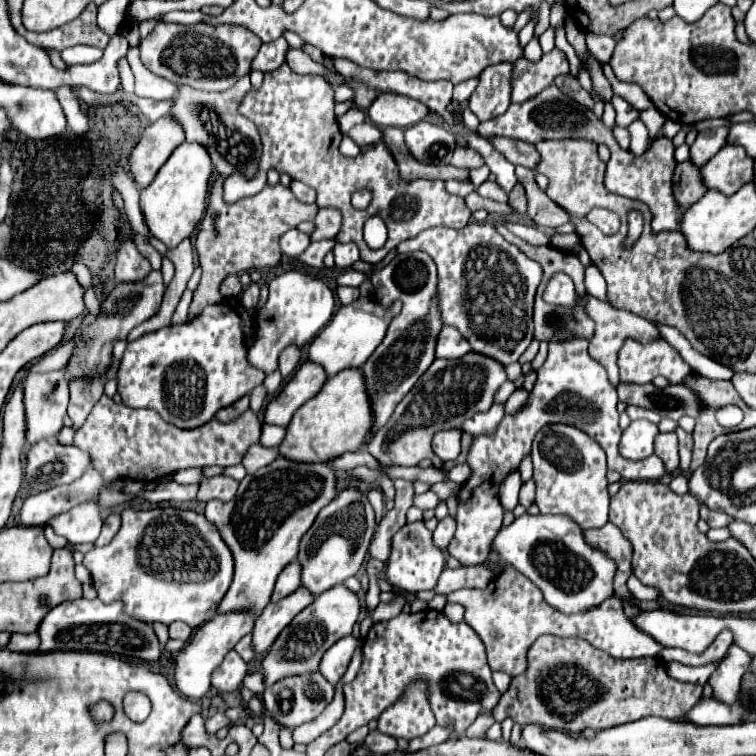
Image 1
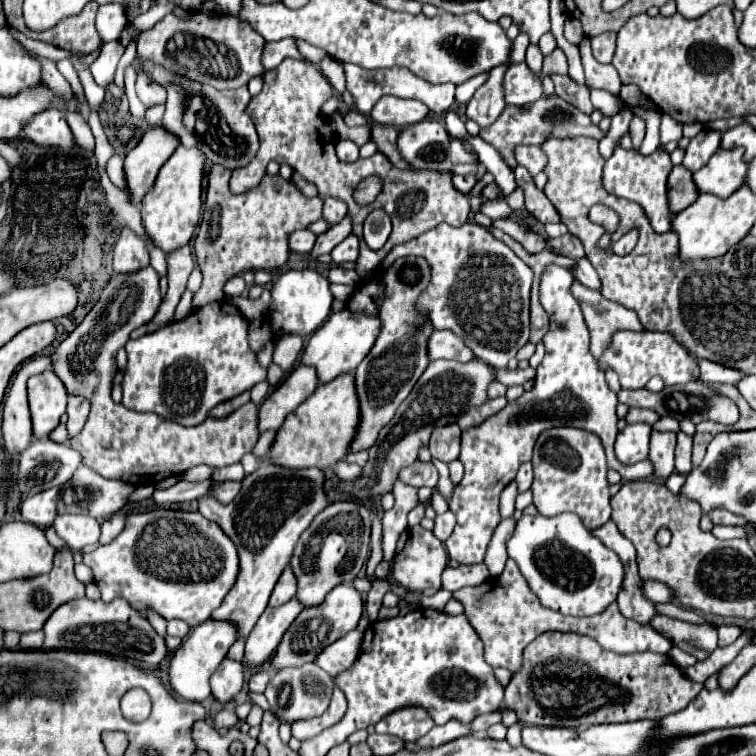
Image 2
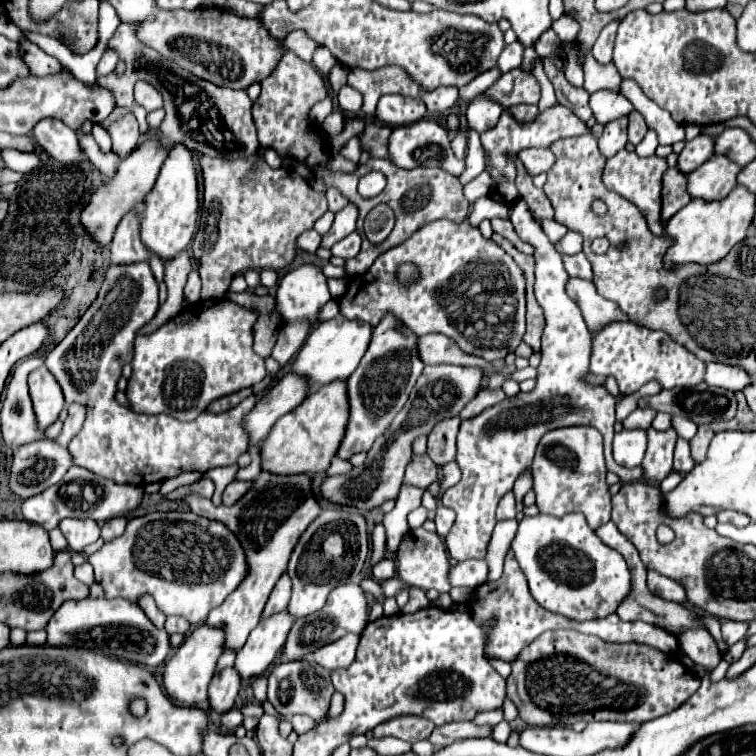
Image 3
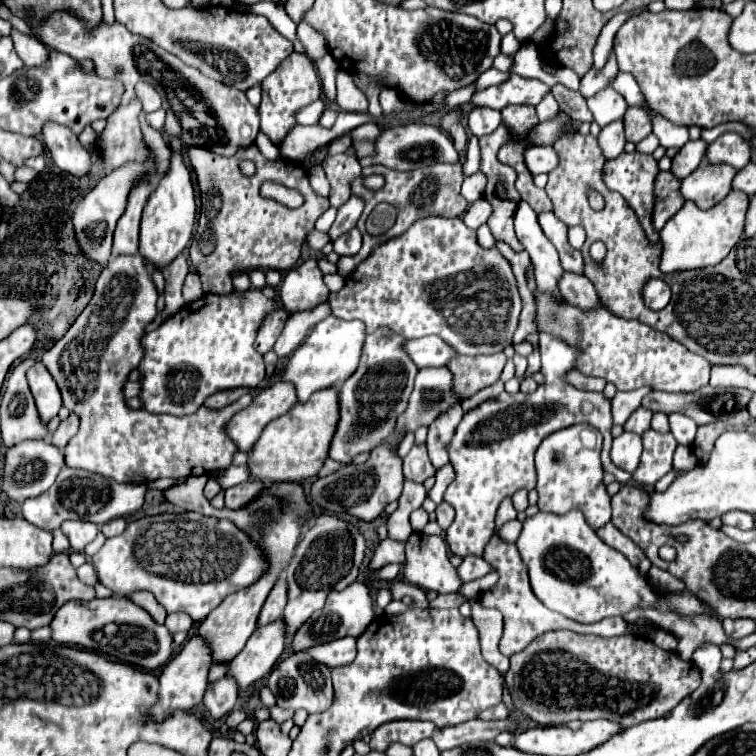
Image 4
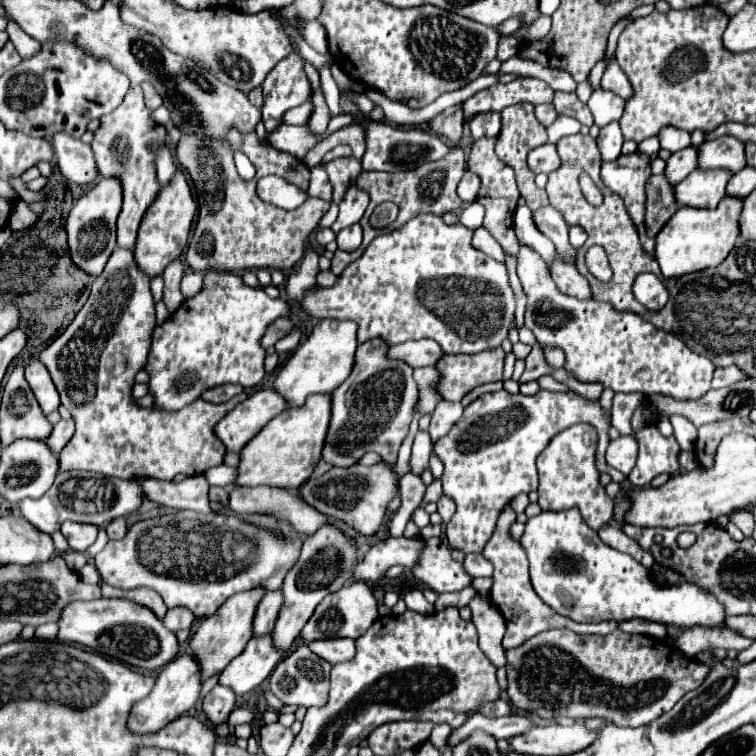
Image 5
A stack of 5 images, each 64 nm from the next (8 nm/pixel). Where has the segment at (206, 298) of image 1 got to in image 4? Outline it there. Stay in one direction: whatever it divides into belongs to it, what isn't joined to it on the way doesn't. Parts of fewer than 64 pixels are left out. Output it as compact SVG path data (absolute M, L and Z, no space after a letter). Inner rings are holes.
M256 144L240 152L240 158L216 156L204 148L190 148L188 160L198 176L200 186L200 218L198 230L190 244L190 262L202 278L202 288L206 294L230 294L234 272L254 270L254 268L274 268L290 270L302 250L304 236L314 228L318 216L322 216L330 204L326 198L318 196L308 182L304 170L294 162L268 162ZM240 160L250 160L256 164L256 174L246 176L240 172ZM264 182L276 182L292 190L300 190L304 204L300 212L292 212L288 206L264 198L260 186Z

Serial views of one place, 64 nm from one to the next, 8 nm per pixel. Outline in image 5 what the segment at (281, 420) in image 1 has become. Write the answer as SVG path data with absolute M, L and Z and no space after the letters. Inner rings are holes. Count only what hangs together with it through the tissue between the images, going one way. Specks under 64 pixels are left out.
M262 388L250 394L240 406L236 406L224 422L216 424L216 436L224 440L230 452L240 452L274 416L288 408L274 388Z

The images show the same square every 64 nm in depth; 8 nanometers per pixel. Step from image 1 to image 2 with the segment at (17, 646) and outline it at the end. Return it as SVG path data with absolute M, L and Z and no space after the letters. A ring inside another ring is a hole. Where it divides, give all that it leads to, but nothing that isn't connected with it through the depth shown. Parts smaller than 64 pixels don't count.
M40 630L38 632L28 632L28 634L20 636L18 648L20 650L40 650L42 642L44 642L44 634Z

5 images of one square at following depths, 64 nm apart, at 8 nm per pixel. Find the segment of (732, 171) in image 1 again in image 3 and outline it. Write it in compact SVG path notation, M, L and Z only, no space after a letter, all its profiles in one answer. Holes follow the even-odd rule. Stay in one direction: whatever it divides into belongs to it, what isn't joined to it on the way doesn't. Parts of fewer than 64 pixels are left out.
M714 154L704 166L688 174L688 192L694 198L722 200L738 186L736 178L740 170L742 168L728 156Z

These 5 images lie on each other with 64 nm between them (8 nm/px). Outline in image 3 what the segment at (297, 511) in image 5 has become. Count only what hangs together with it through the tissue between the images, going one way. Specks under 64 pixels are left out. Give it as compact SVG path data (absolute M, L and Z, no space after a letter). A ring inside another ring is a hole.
M234 480L226 486L224 494L222 494L222 504L224 506L232 506L244 492L248 490L248 482L242 482L242 480Z

